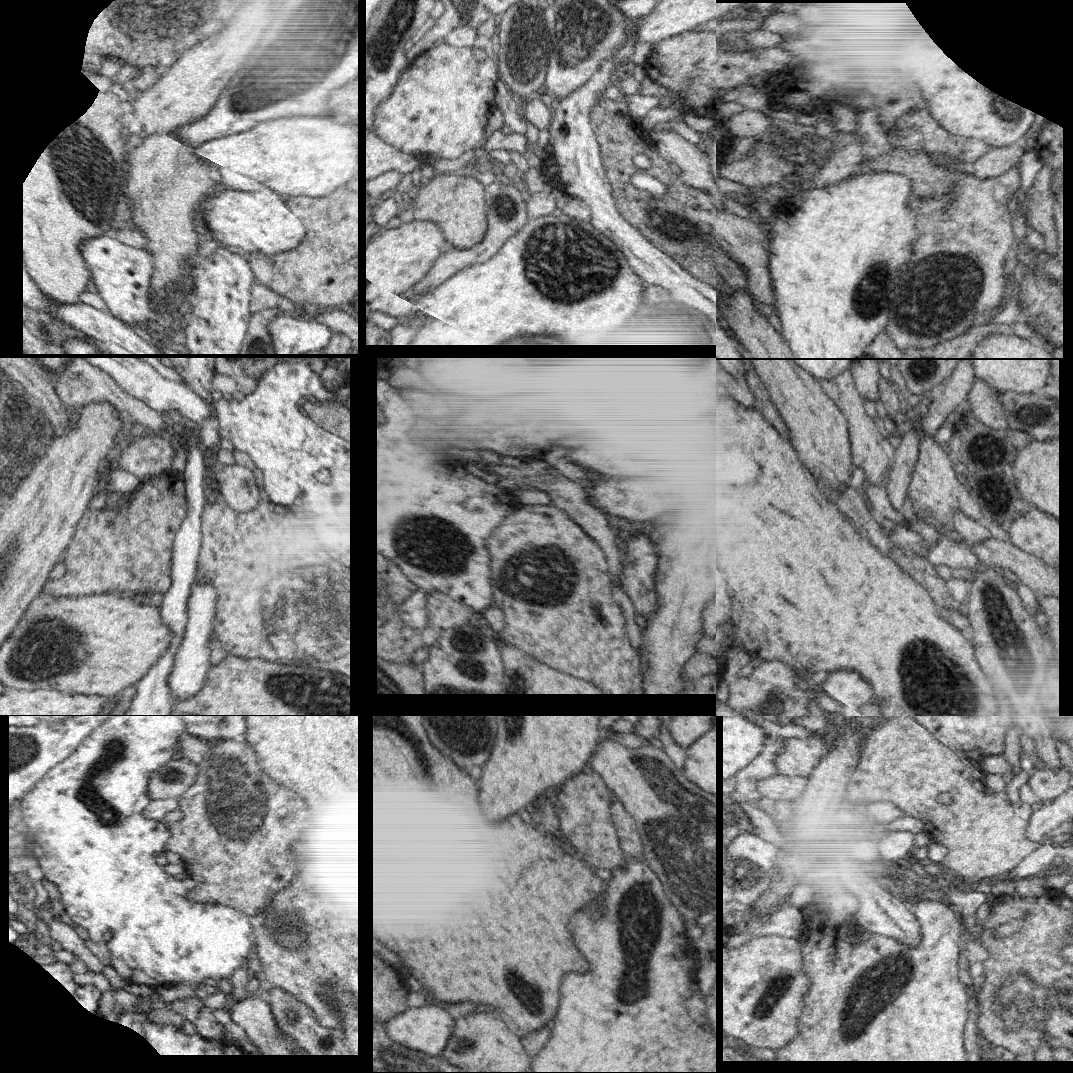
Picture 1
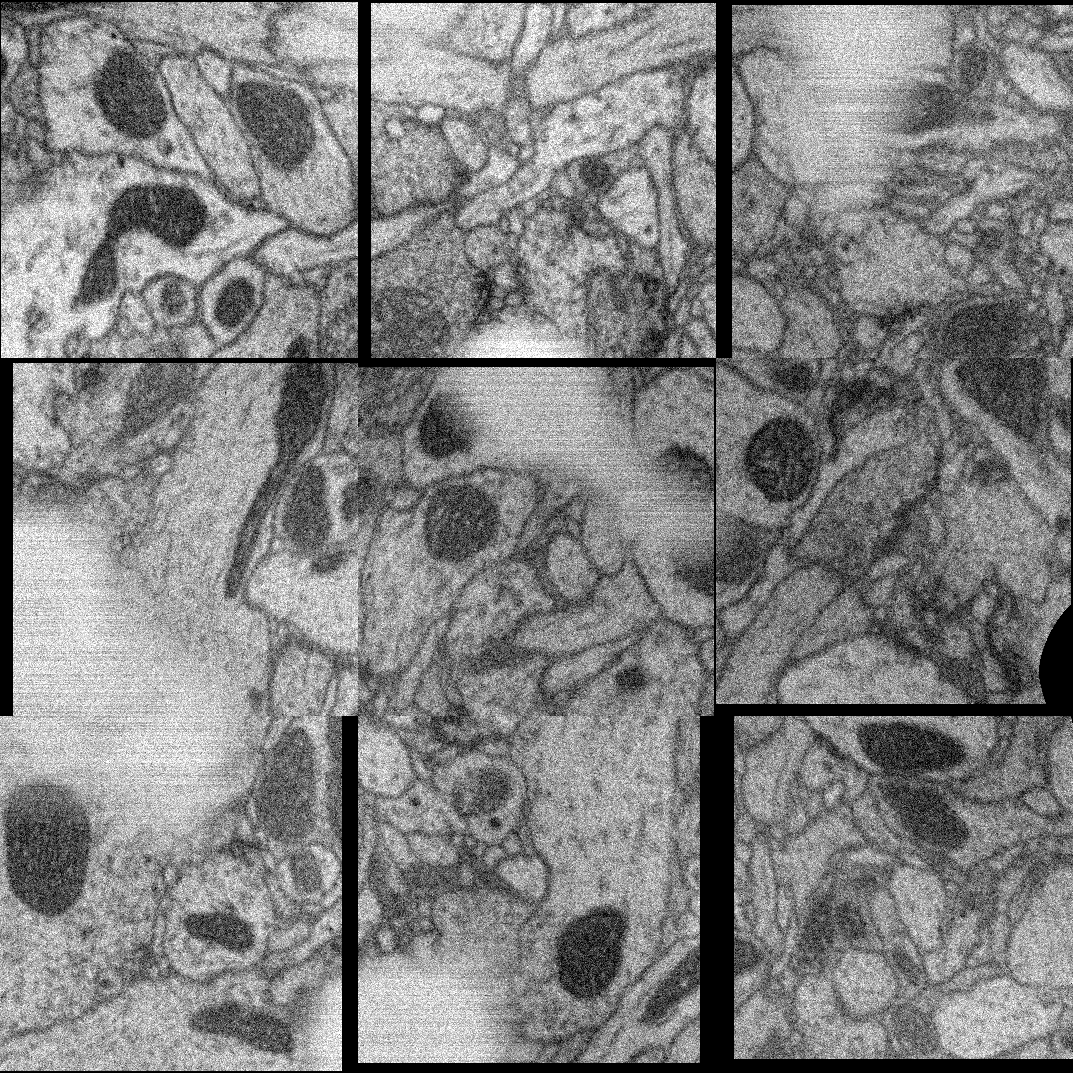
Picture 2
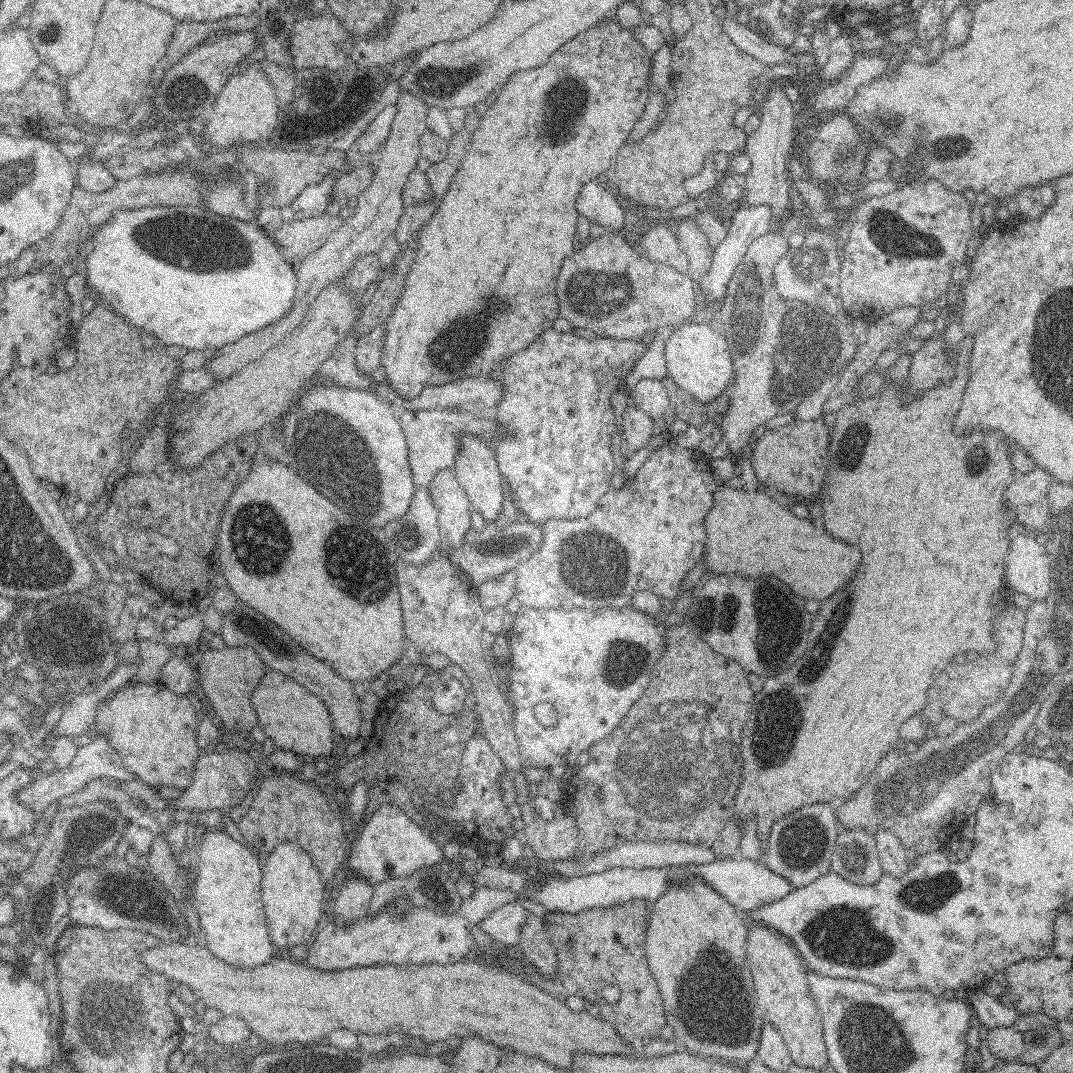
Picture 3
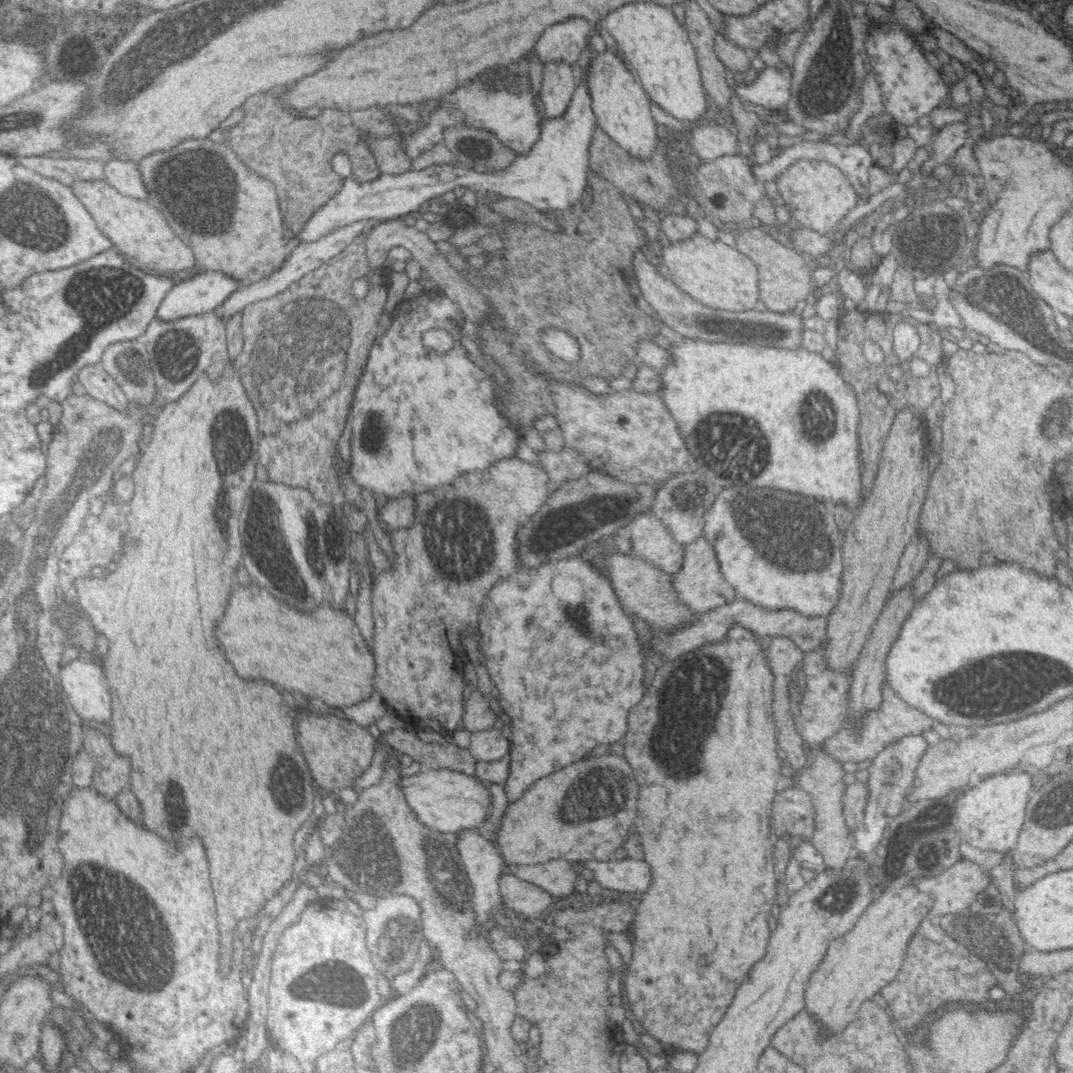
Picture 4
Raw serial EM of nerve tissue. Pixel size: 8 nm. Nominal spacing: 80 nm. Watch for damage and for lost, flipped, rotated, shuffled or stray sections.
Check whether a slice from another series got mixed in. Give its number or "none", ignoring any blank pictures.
none

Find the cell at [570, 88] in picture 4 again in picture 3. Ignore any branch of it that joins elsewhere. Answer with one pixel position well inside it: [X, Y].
[353, 900]

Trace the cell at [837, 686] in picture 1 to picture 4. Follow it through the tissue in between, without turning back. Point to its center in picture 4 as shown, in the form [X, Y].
[627, 878]

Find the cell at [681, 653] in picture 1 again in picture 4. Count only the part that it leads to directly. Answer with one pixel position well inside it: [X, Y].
[699, 582]

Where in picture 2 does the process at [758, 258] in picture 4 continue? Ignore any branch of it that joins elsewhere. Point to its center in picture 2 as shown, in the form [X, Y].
[810, 339]

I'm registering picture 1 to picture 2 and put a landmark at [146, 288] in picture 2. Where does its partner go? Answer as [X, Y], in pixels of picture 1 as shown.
[155, 793]

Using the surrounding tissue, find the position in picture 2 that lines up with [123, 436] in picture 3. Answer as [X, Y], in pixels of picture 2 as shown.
[922, 530]

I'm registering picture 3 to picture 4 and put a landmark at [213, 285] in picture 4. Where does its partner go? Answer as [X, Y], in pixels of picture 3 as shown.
[737, 889]

